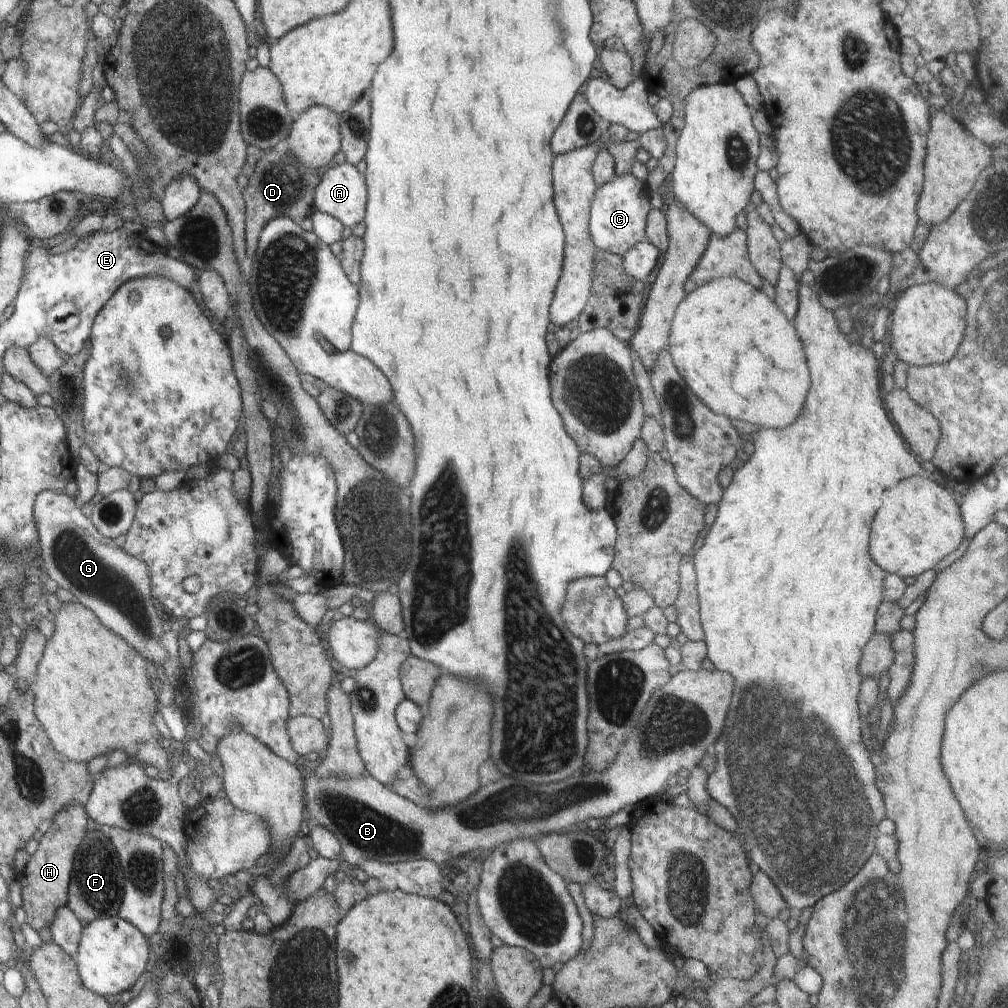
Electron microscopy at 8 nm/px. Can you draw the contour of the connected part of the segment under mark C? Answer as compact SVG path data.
M632 173L614 177L608 184L596 187L596 194L590 205L589 231L597 250L623 256L629 248L646 240L647 216L655 198L648 184L640 182Z

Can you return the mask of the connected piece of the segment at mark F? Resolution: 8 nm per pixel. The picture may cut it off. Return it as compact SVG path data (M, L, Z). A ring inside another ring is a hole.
M94 830L90 836L86 836L86 844L78 848L78 856L74 856L72 882L69 884L70 904L67 905L83 926L96 919L118 915L124 902L124 869L121 867L120 854L114 848L116 846L108 836L104 836L100 830Z

